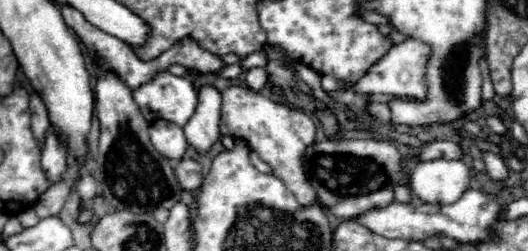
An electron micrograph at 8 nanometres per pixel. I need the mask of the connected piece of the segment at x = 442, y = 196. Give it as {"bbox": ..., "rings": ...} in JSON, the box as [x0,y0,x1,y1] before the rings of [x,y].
{"bbox":[410,161,470,203],"rings":[[[420,161],[410,175],[410,189],[424,203],[454,203],[468,187],[470,169],[464,161]]]}

